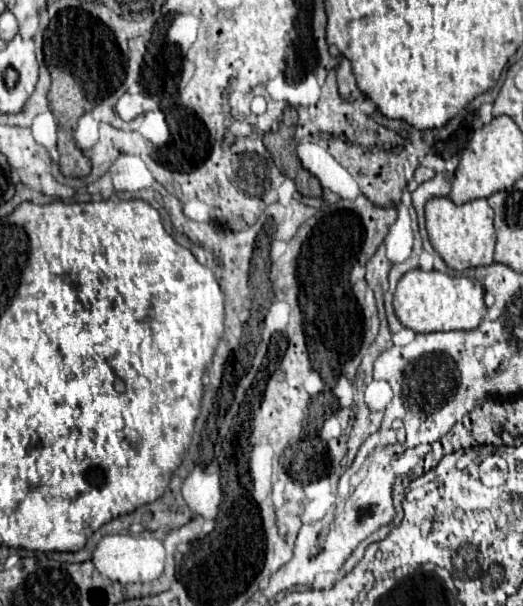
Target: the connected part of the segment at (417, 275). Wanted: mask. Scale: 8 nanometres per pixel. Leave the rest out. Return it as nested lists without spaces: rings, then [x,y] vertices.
[[[412,269],[398,281],[394,293],[394,313],[400,323],[414,333],[472,331],[486,315],[484,289],[478,281],[468,277],[450,277],[440,271]]]

